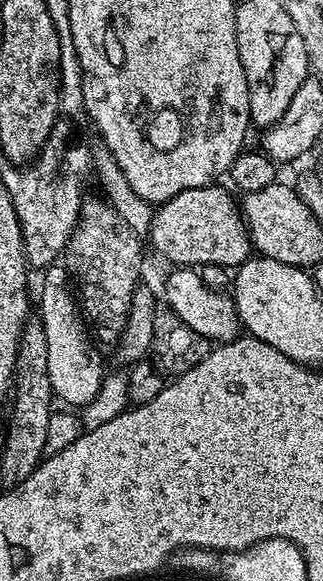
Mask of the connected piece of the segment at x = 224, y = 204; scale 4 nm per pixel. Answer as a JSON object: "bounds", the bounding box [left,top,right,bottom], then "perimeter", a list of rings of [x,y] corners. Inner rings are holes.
{"bounds":[150,185,252,269],"perimeter":[[[222,185],[184,189],[184,193],[176,193],[168,202],[161,204],[150,223],[150,243],[167,259],[170,265],[199,268],[202,264],[220,265],[237,269],[251,258],[252,244],[246,220],[242,218],[242,209],[237,198],[233,199]]]}

